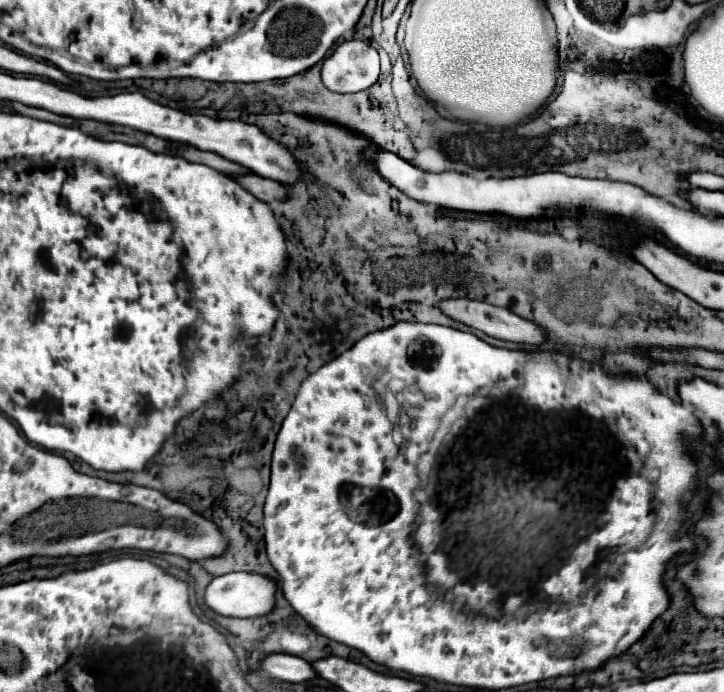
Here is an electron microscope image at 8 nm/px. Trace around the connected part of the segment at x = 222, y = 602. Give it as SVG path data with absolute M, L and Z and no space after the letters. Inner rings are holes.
M228 573L216 577L206 589L206 605L226 617L266 617L274 611L278 583L260 573Z

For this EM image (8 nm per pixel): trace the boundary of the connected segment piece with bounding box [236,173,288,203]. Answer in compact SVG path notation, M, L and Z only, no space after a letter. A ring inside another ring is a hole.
M244 175L244 177L238 177L236 179L244 189L248 189L250 193L254 193L258 199L266 201L266 203L272 203L272 201L286 201L288 199L288 191L282 183L276 183L276 181L270 181L270 179L264 179L260 175Z

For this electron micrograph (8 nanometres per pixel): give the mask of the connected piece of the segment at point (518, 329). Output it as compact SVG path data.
M468 297L464 299L446 299L440 303L440 309L450 315L452 319L460 321L460 323L466 323L474 329L480 329L484 331L486 335L490 337L496 337L496 339L504 339L504 341L514 341L514 343L528 343L528 345L542 345L546 339L548 339L548 331L530 321L530 319L524 319L524 317L518 317L516 313L512 313L510 309L502 309L502 307L494 307L490 303L480 303L480 301L472 301Z

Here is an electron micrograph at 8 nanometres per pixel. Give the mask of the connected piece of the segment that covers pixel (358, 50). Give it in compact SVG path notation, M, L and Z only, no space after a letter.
M344 41L324 59L322 81L336 93L358 93L378 81L378 51L364 41Z

